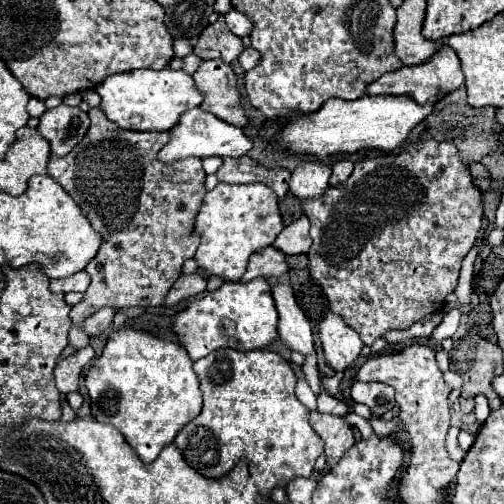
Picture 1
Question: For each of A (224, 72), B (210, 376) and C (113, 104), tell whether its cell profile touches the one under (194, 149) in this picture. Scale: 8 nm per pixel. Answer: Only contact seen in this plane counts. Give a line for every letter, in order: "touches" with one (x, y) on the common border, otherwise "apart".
A: touches (219, 118)
B: apart
C: touches (180, 116)

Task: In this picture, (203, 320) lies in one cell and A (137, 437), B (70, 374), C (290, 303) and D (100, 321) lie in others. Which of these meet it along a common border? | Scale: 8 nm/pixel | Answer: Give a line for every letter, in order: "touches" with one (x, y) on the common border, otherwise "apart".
A: touches (187, 352)
B: apart
C: touches (277, 311)
D: apart

